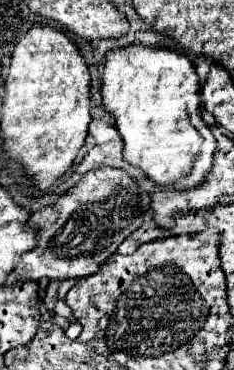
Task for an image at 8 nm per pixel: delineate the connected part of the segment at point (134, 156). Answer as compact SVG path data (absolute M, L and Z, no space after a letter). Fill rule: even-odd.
M126 46L108 52L104 58L102 76L102 102L106 112L116 124L124 140L122 158L140 168L158 186L190 190L204 182L212 172L212 158L216 150L216 140L208 126L200 118L200 78L188 56L166 50L166 48L146 48L146 46Z

